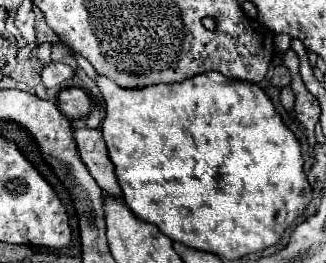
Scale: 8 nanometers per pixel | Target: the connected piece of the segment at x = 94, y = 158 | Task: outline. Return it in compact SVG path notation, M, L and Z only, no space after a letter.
M73 129L77 151L81 161L87 165L91 177L97 181L97 185L111 197L121 197L121 189L117 185L117 179L113 177L113 167L107 155L105 141L101 137L99 129Z

